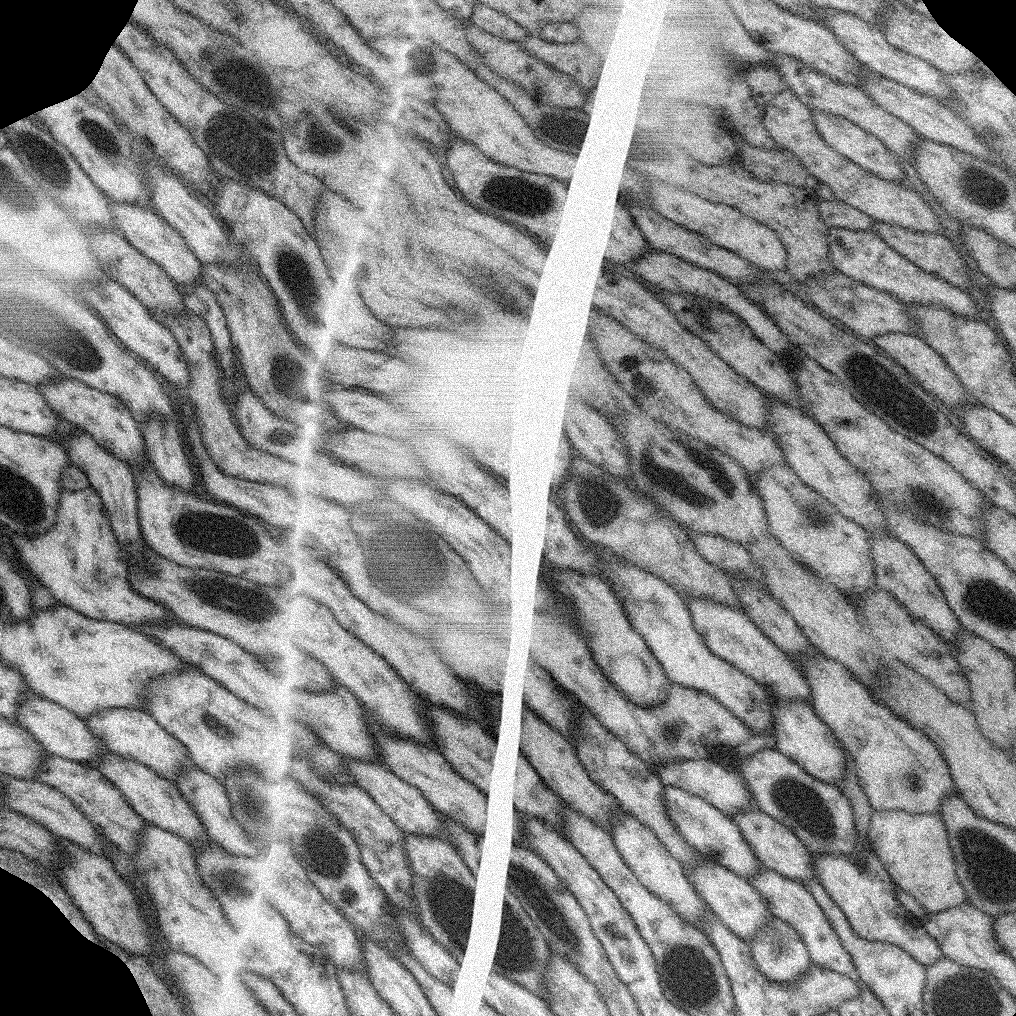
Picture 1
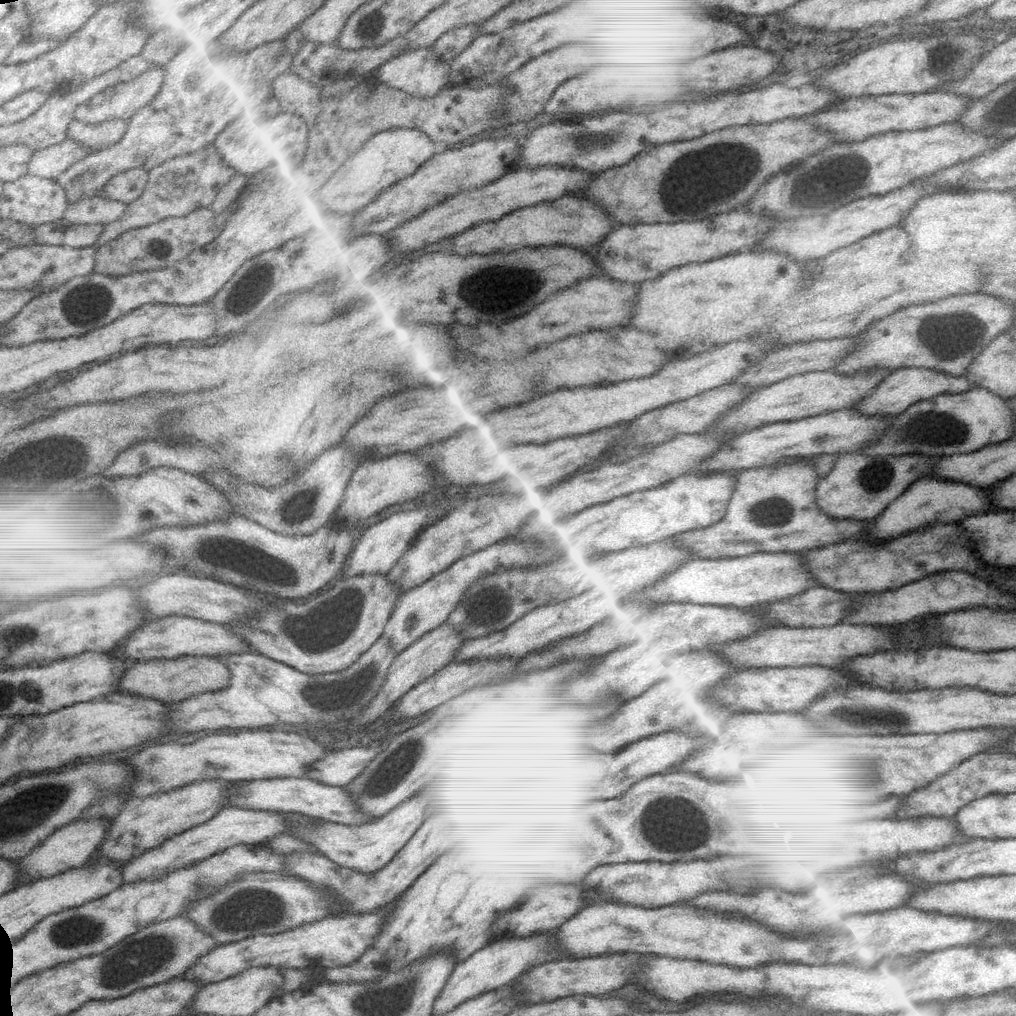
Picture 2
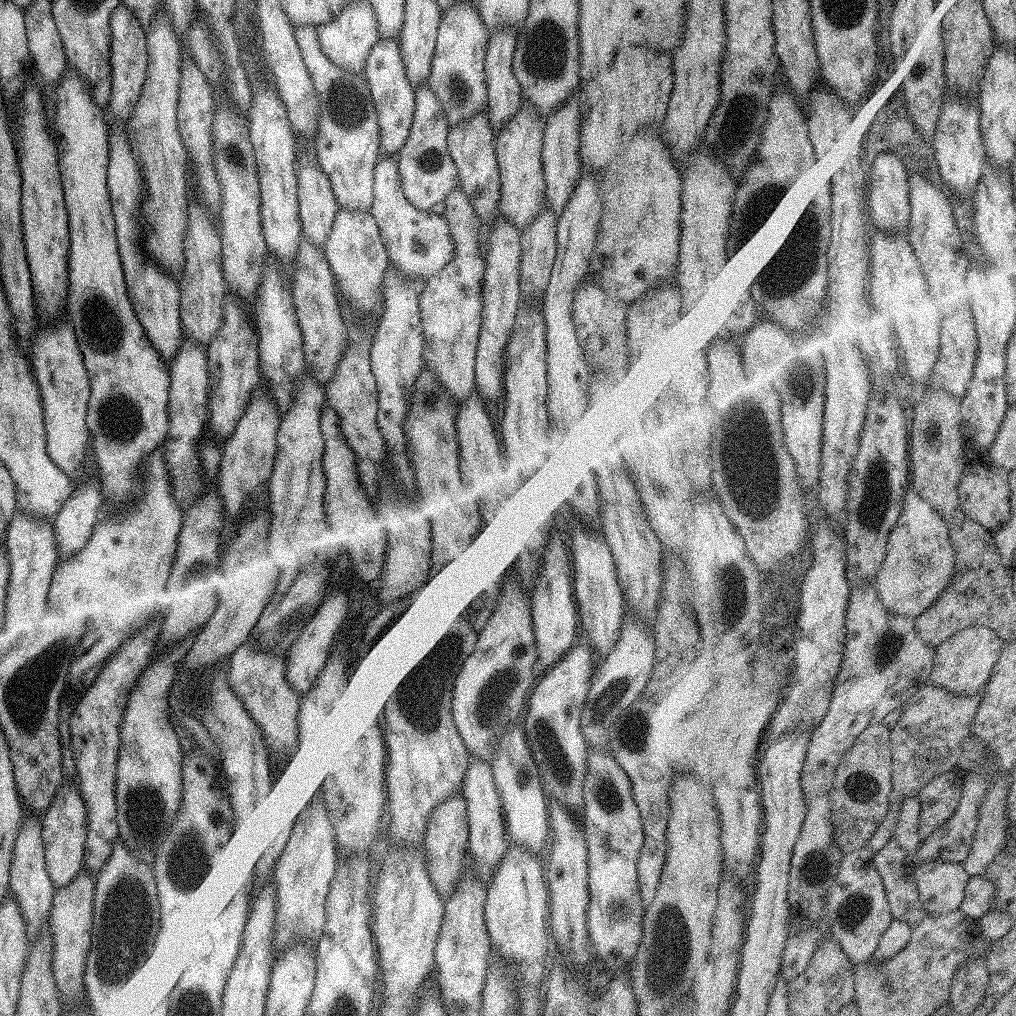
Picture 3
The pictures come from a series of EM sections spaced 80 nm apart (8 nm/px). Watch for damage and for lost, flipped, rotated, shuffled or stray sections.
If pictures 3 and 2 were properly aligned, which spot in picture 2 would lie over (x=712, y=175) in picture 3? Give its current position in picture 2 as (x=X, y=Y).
(x=780, y=218)

